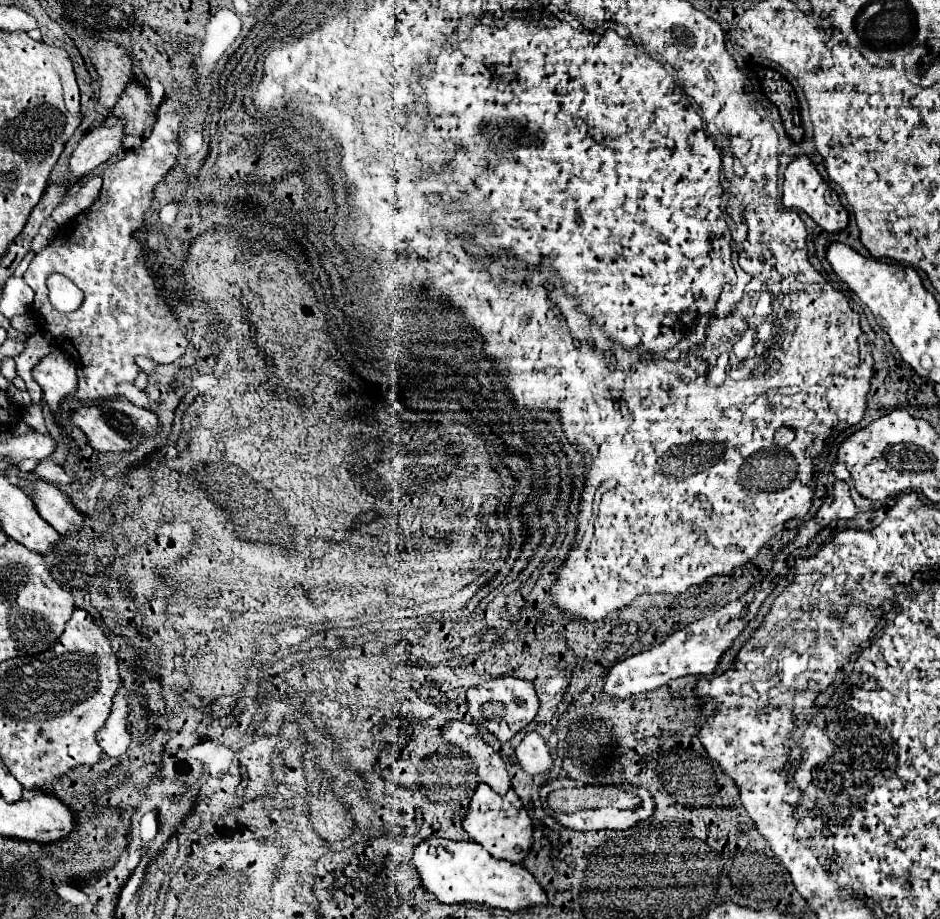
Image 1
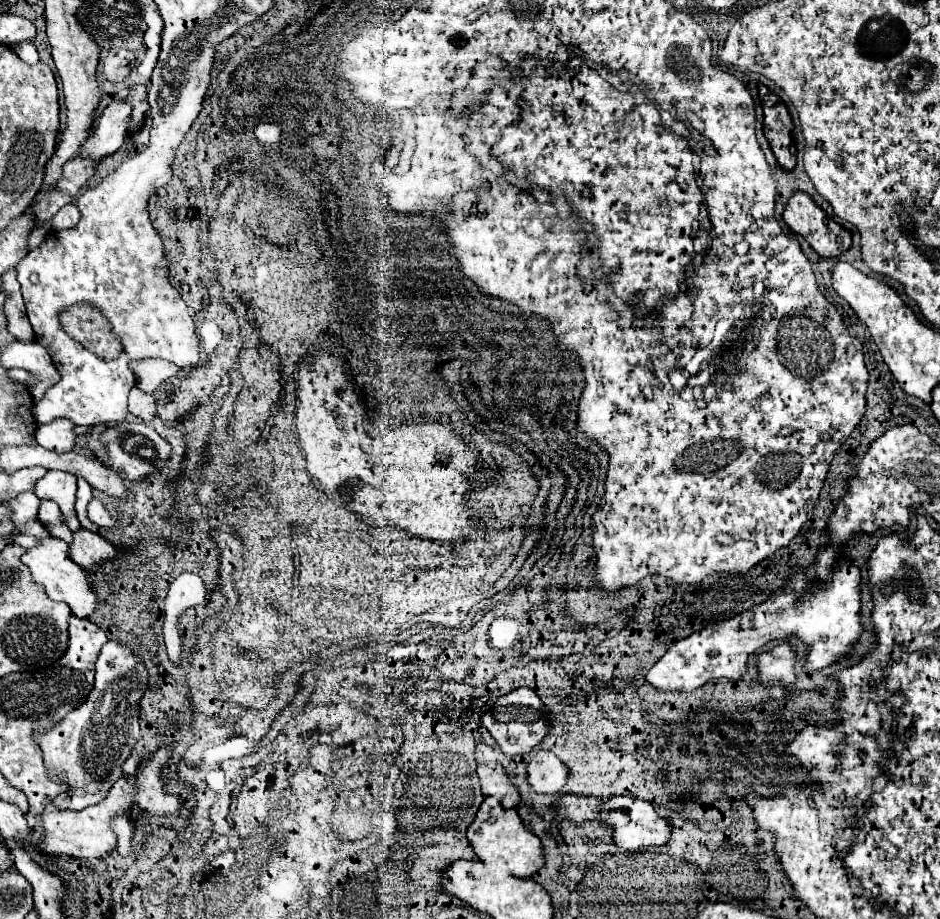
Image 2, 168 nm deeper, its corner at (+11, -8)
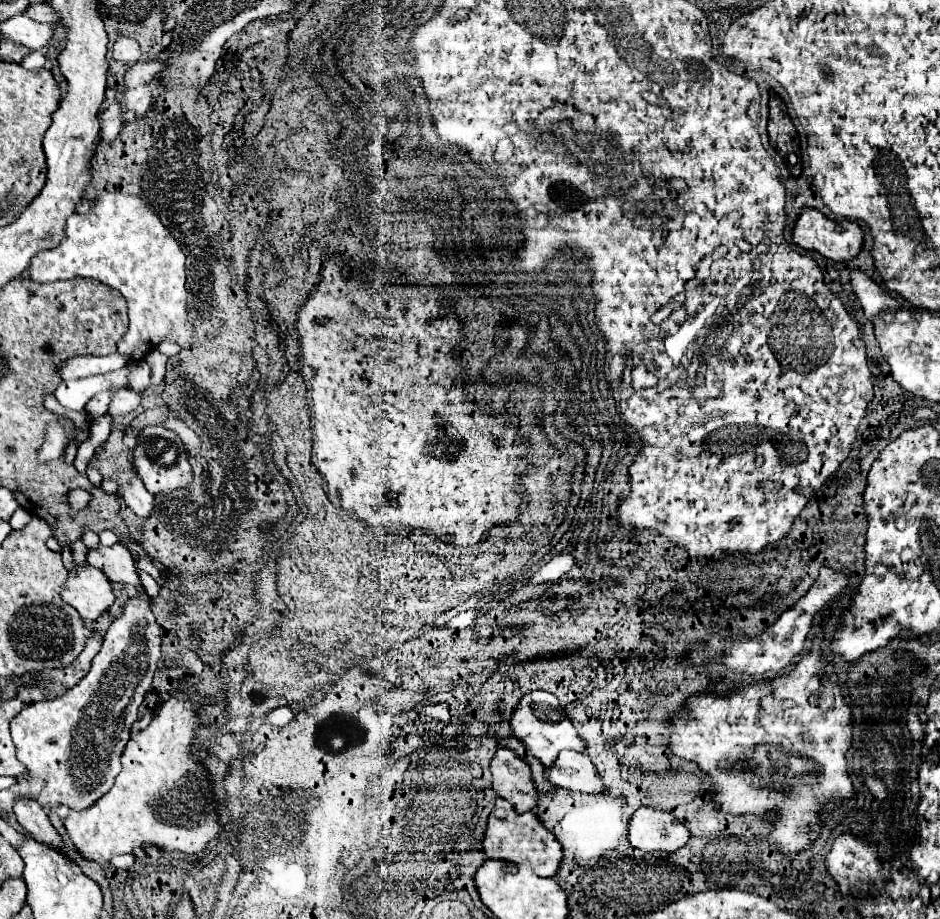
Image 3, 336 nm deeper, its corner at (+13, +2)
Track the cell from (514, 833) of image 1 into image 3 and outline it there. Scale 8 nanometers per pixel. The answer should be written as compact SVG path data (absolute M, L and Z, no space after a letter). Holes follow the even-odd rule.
M502 797L496 799L496 807L506 809L508 815L506 815L506 819L498 819L498 817L490 815L488 829L484 835L486 857L488 859L502 859L502 861L516 863L516 865L532 865L532 869L536 869L538 875L554 877L558 873L560 861L564 857L562 845L556 841L556 837L542 825L542 821L536 817L536 813L518 815L514 811L514 807Z

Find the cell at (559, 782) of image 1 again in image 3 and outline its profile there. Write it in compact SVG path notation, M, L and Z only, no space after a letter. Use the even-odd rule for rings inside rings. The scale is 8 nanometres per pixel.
M640 807L630 821L628 839L646 853L674 853L688 843L690 831L670 813Z

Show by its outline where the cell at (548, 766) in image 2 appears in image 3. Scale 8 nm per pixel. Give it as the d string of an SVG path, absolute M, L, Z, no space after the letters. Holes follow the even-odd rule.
M562 751L558 755L556 765L546 769L546 775L552 781L552 785L564 787L570 791L582 791L582 793L606 791L606 785L602 783L602 777L596 765L584 753Z

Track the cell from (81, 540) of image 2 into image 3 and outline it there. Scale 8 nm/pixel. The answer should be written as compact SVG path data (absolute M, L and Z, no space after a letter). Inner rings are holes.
M116 543L114 547L98 547L96 551L90 551L88 563L100 569L112 583L130 583L138 589L142 587L134 559L130 551L120 543Z

